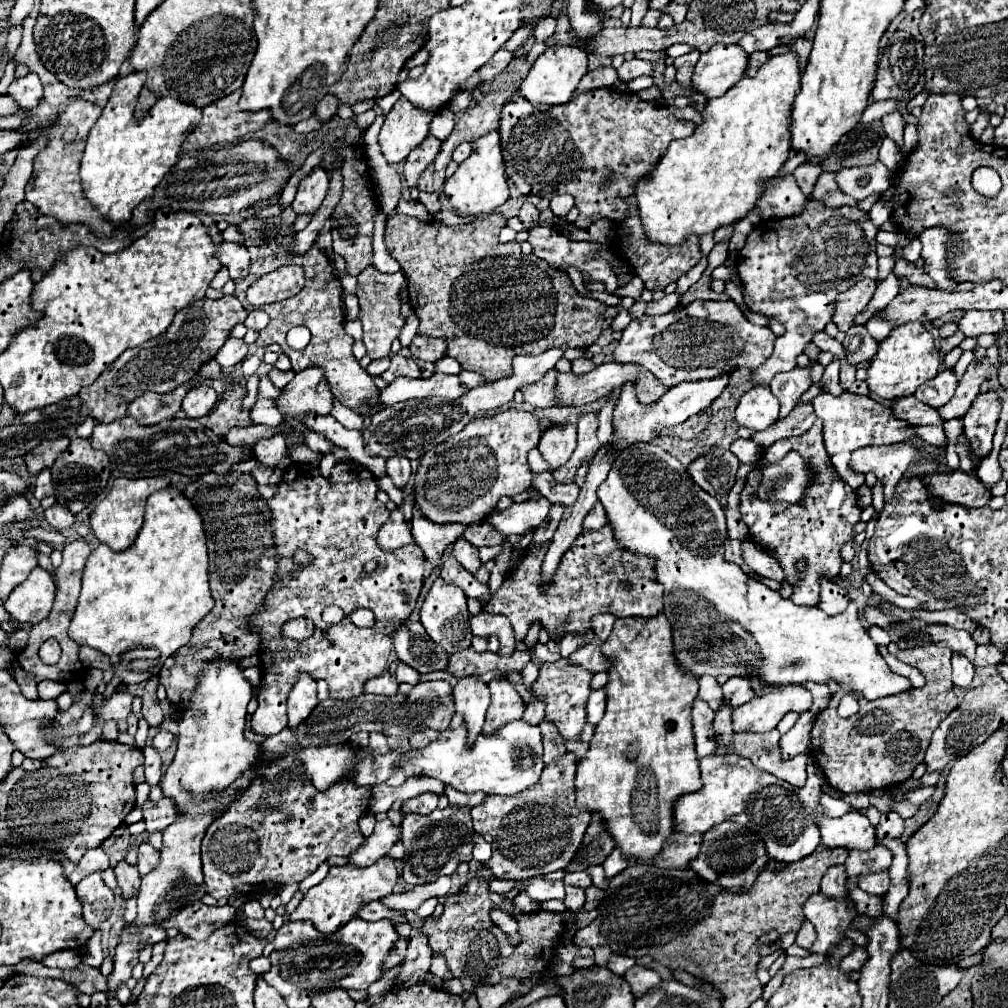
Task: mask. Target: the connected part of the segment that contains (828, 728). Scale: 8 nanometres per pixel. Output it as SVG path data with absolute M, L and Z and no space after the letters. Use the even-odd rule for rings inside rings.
M938 643L912 647L898 651L896 657L922 671L926 677L926 685L922 689L910 689L900 695L866 701L860 693L840 687L832 695L830 705L816 715L810 731L810 755L822 767L830 787L840 793L868 793L872 789L886 789L892 783L908 779L912 769L922 763L932 731L942 719L946 719L948 713L952 713L952 709L958 707L950 679L952 651L946 645ZM846 693L858 699L860 711L848 719L842 719L838 717L836 707Z

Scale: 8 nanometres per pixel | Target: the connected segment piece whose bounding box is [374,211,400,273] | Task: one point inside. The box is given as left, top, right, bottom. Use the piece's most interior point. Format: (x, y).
(383, 261)

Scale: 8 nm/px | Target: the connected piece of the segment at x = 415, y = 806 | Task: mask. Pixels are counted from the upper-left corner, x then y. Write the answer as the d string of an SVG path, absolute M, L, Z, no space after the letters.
M424 793L424 795L418 795L410 801L404 801L402 805L402 811L416 811L416 813L432 813L438 805L438 797L432 795L432 793Z

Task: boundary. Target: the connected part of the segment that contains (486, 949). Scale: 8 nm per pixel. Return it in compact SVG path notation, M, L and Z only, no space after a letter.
M474 877L464 887L462 895L450 895L444 903L444 911L438 919L426 919L424 933L434 953L444 953L448 969L454 977L458 977L464 985L464 991L474 993L474 987L480 983L498 983L504 977L528 979L532 975L540 975L552 963L556 945L564 933L566 913L512 913L518 921L520 943L512 945L508 935L492 923L490 911L502 909L512 913L512 903L504 901L502 895L488 891L488 881Z

